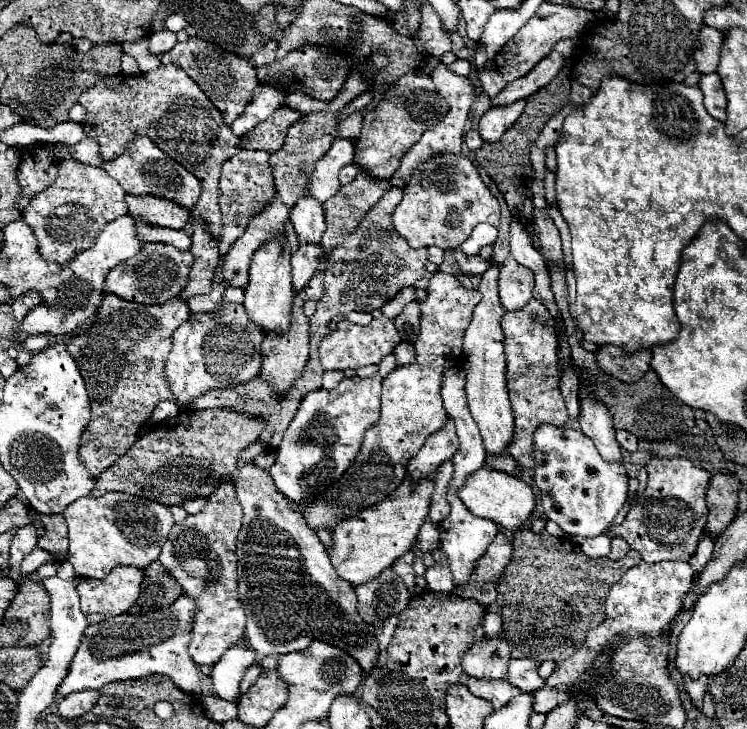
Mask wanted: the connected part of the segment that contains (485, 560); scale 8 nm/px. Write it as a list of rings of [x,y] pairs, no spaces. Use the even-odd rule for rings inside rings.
[[[497,534],[491,546],[485,550],[485,556],[477,560],[477,568],[473,568],[473,576],[469,578],[469,588],[465,592],[455,592],[461,598],[473,598],[481,606],[489,606],[497,596],[497,580],[501,570],[511,560],[511,542]]]

